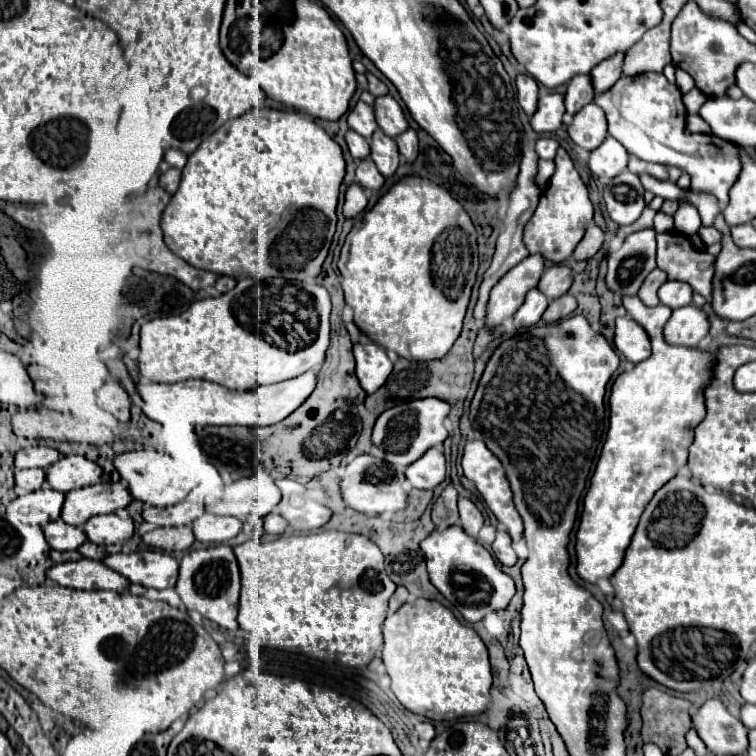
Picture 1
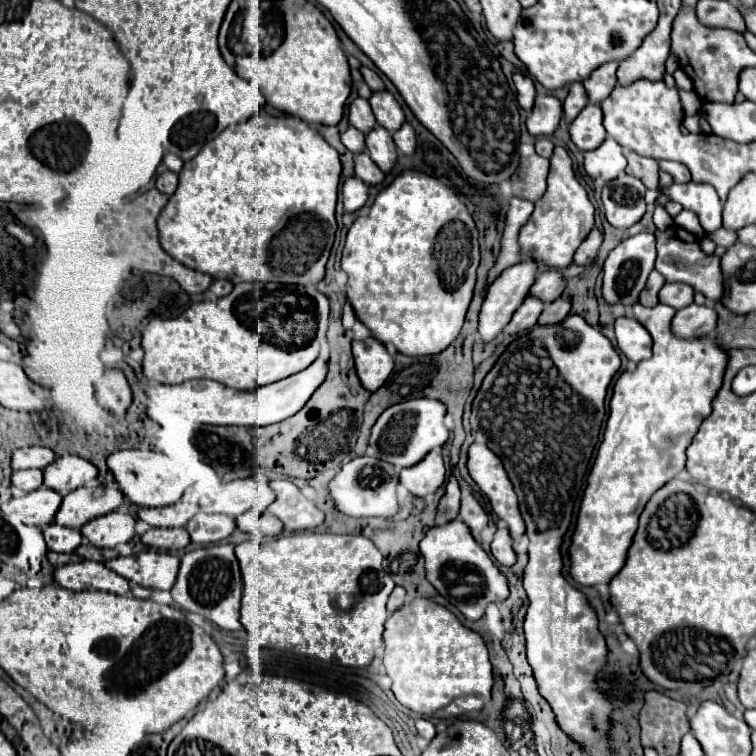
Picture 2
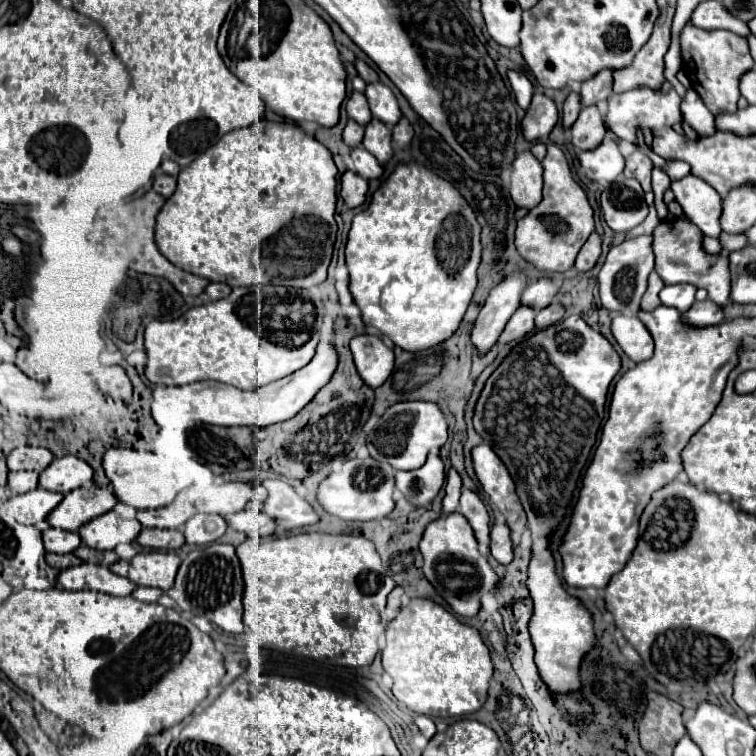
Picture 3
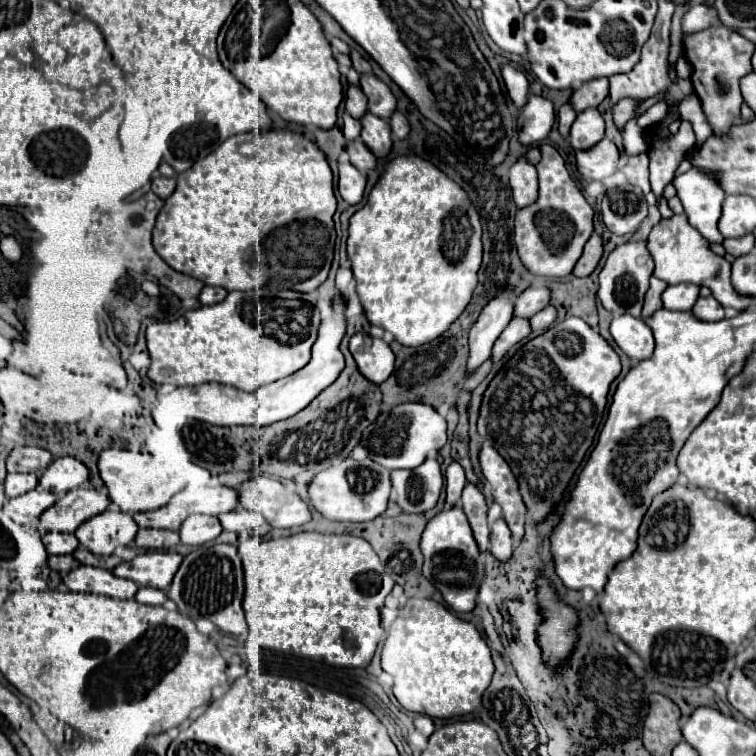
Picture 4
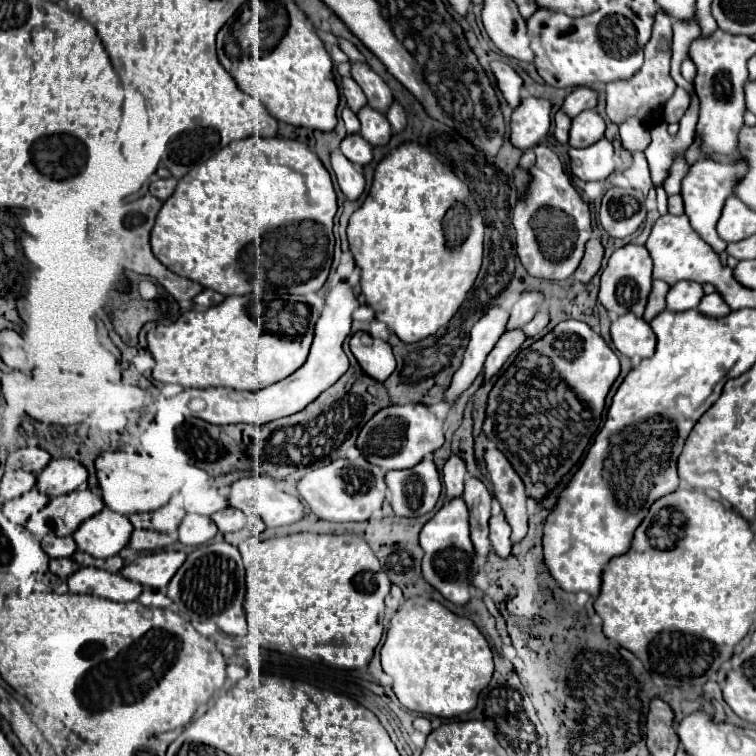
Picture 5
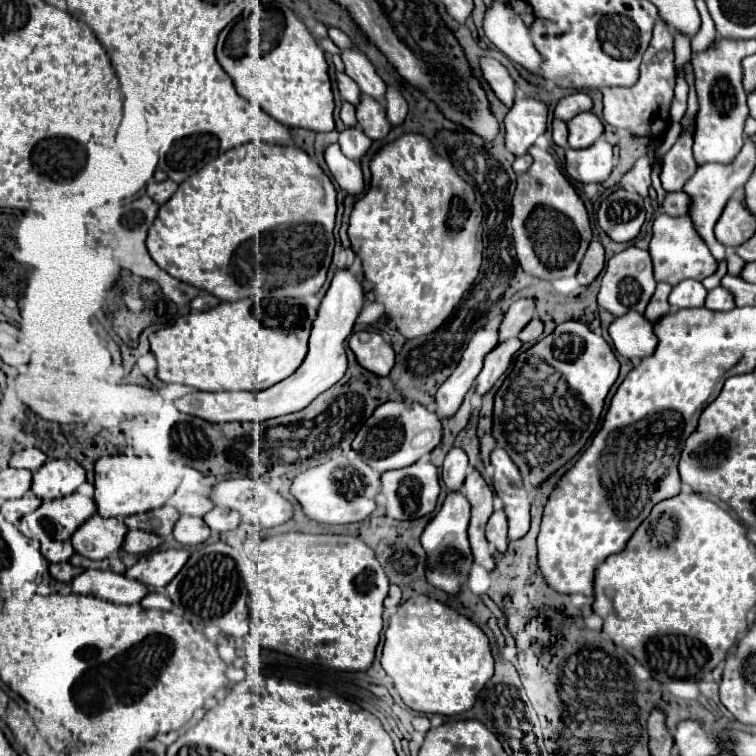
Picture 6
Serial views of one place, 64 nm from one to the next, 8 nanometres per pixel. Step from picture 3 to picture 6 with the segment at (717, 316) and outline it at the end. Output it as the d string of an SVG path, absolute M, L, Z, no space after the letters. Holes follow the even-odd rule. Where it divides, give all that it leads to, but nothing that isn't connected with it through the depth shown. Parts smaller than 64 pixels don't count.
M718 286L718 288L714 288L712 292L708 292L704 308L716 310L716 312L728 312L728 310L734 308L734 298L732 298L732 294L730 294L726 288Z

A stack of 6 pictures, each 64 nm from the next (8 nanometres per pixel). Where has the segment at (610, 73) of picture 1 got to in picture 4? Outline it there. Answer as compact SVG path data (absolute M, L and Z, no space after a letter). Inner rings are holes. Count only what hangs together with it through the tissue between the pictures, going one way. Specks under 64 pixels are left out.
M590 80L572 94L570 102L576 112L582 112L586 108L596 108L606 96L608 96L608 80Z

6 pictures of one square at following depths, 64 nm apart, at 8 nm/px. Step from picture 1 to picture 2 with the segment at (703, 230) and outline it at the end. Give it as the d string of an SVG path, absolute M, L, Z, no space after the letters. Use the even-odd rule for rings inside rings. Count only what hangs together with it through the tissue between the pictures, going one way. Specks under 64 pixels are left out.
M718 228L718 232L706 232L706 236L714 242L714 244L718 244L718 246L724 246L724 248L728 248L728 246L732 246L734 242L736 242L736 232L730 232L730 230L726 230L726 228Z

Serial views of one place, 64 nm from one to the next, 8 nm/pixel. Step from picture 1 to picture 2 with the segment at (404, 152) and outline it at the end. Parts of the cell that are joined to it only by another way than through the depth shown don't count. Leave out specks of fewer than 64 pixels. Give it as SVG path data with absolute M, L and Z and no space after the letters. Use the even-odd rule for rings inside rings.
M404 122L404 126L392 134L394 142L396 142L396 148L400 155L412 156L414 150L416 150L416 134L414 134L414 128Z

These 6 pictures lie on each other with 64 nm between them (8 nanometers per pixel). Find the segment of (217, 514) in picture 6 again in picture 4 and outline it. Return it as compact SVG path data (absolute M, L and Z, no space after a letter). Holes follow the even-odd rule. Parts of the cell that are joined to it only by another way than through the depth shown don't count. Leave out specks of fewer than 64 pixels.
M236 508L234 512L222 514L222 516L218 516L218 518L220 518L224 530L242 532L242 530L248 530L248 528L250 528L250 512L244 510L244 508Z

